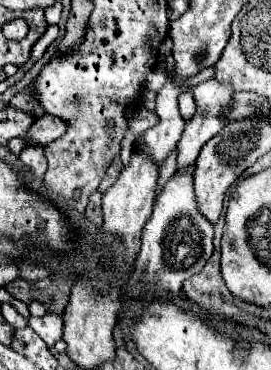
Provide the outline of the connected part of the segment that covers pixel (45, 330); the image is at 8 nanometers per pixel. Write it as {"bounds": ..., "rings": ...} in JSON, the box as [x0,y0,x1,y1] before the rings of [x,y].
{"bounds":[28,316,62,348],"rings":[[[42,316],[42,318],[28,318],[28,326],[52,348],[56,340],[62,338],[62,316]]]}

